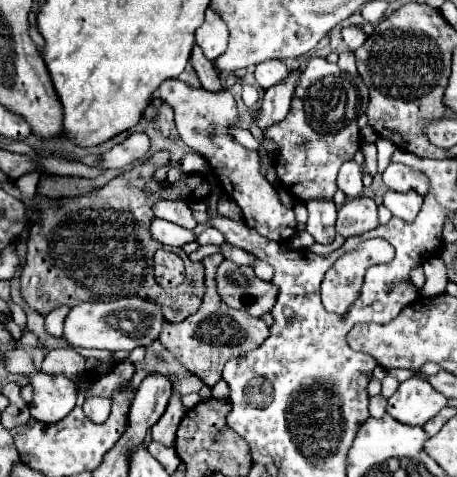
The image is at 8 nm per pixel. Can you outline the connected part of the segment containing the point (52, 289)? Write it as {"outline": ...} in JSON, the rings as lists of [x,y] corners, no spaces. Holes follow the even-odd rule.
{"outline":[[[161,151],[161,153],[155,153],[153,159],[147,161],[145,165],[133,167],[131,171],[111,179],[99,191],[79,195],[79,197],[67,199],[63,203],[39,201],[41,215],[29,231],[27,263],[21,271],[21,295],[31,309],[35,309],[41,315],[47,315],[53,307],[59,307],[59,305],[75,307],[85,301],[105,301],[105,299],[117,299],[117,297],[143,297],[143,299],[157,303],[163,309],[163,317],[173,323],[183,321],[187,315],[197,311],[203,291],[205,291],[201,263],[191,263],[187,257],[183,257],[185,281],[179,285],[179,289],[161,289],[153,279],[153,253],[157,249],[161,249],[161,245],[155,243],[149,235],[149,223],[153,219],[153,215],[151,215],[153,203],[159,197],[189,199],[189,201],[197,203],[209,195],[209,183],[203,175],[189,175],[187,179],[173,183],[173,189],[161,189],[161,183],[153,181],[153,173],[157,171],[157,167],[163,167],[167,163],[167,159],[169,159],[169,153]],[[143,187],[149,191],[155,191],[157,197],[153,197],[153,199],[145,197]]]}

